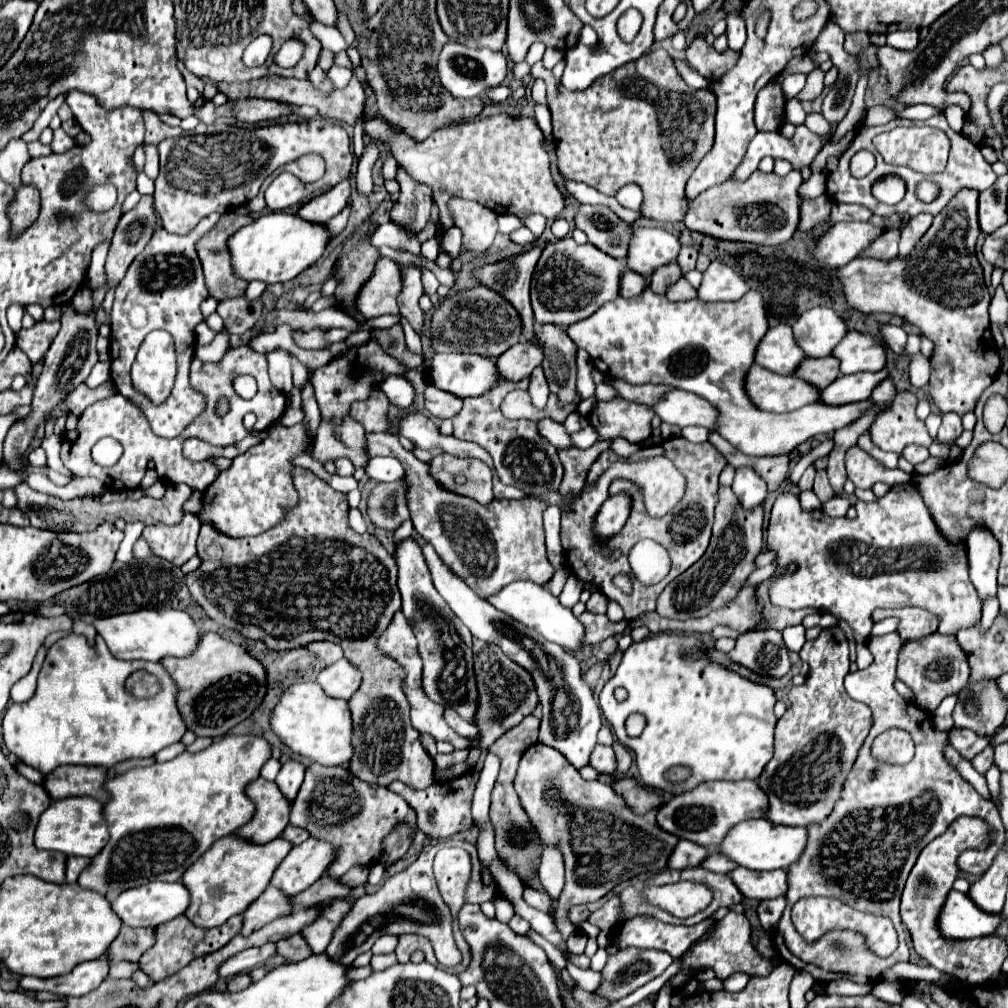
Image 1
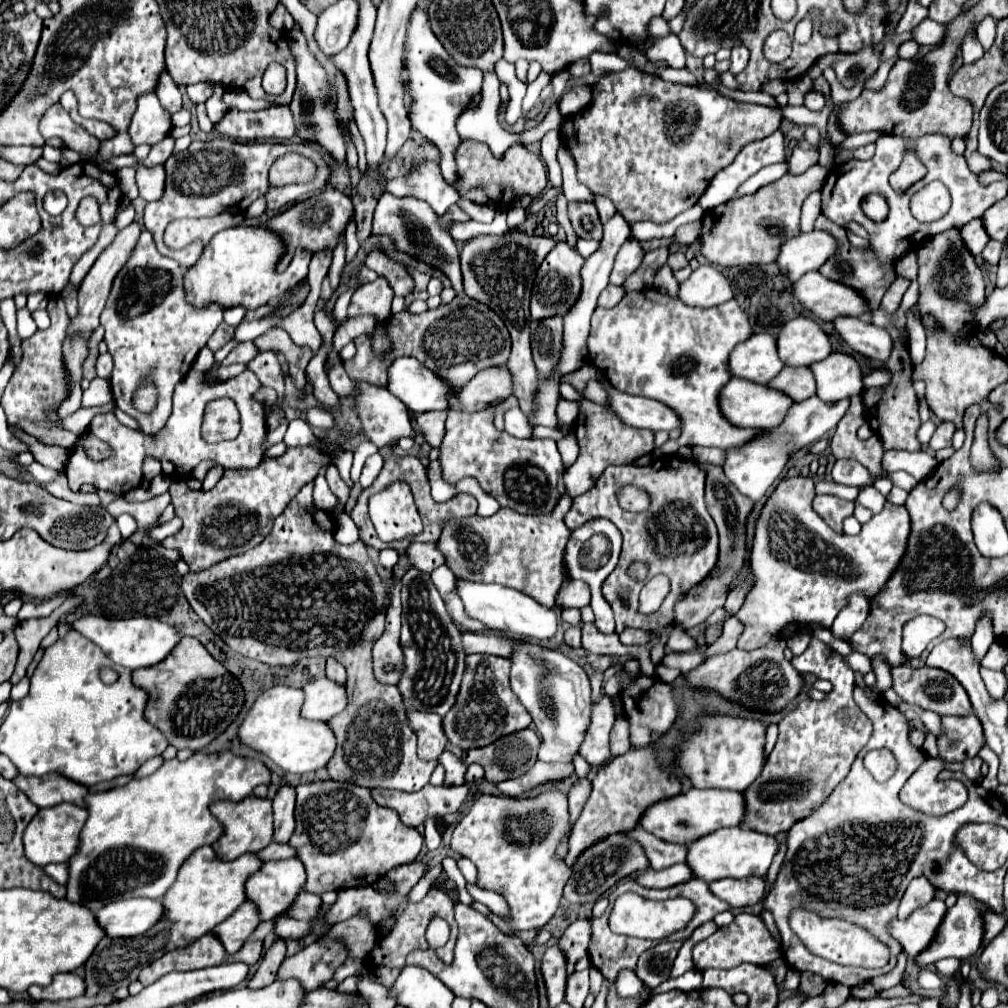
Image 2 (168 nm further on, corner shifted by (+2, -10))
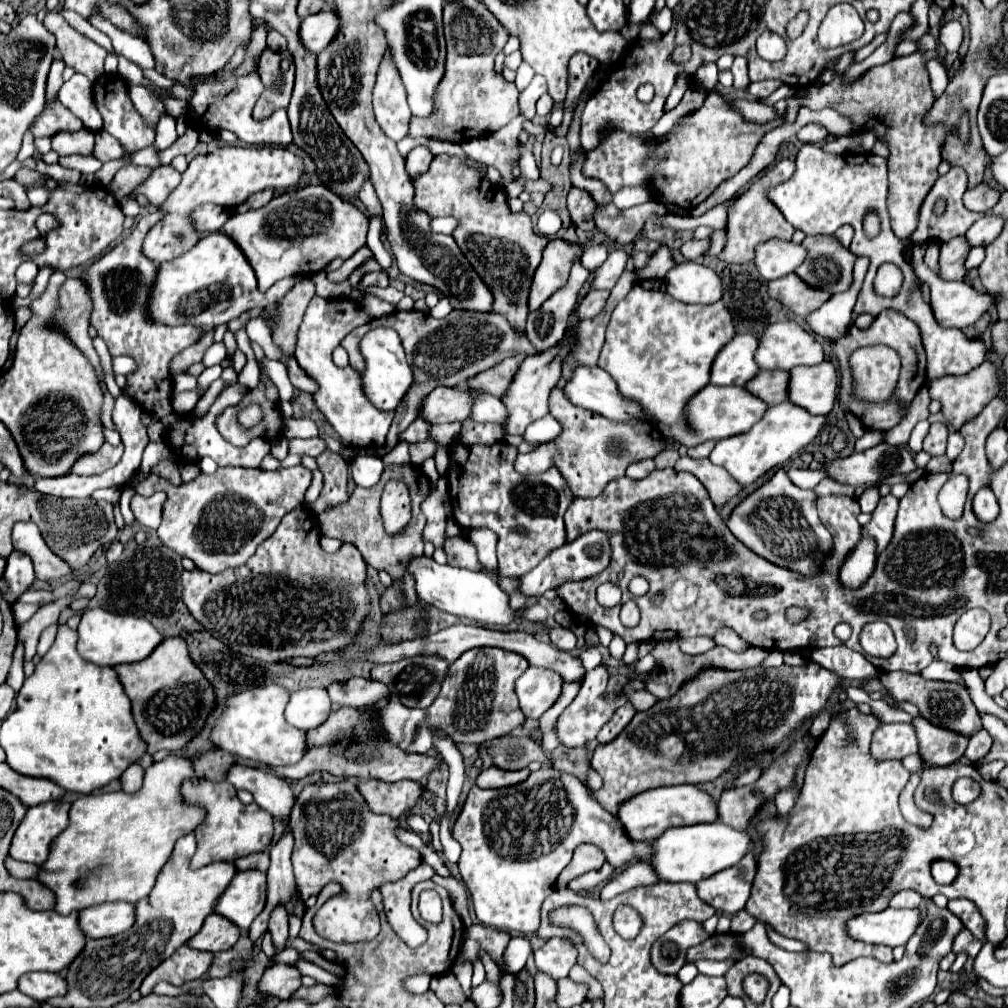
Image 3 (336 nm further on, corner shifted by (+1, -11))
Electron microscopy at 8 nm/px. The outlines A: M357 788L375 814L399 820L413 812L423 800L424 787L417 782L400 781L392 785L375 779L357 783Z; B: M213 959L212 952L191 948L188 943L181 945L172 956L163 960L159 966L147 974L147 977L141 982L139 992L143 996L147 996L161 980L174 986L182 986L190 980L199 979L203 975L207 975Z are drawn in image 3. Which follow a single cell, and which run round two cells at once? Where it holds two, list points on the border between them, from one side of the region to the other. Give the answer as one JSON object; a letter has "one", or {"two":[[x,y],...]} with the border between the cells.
{"A":"one","B":"one"}

